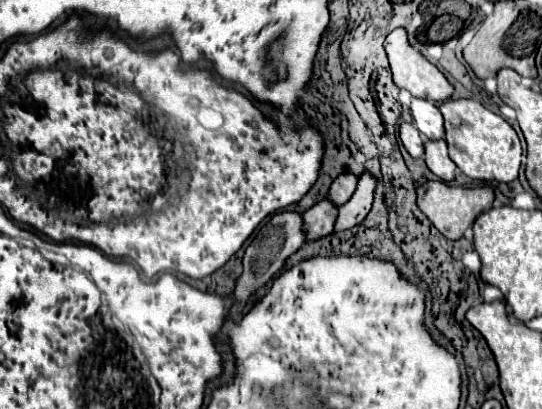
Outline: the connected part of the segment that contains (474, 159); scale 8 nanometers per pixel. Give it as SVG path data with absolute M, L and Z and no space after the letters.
M446 100L440 112L444 116L448 154L468 178L486 182L512 182L518 178L522 146L516 130L502 116L490 112L478 100Z

